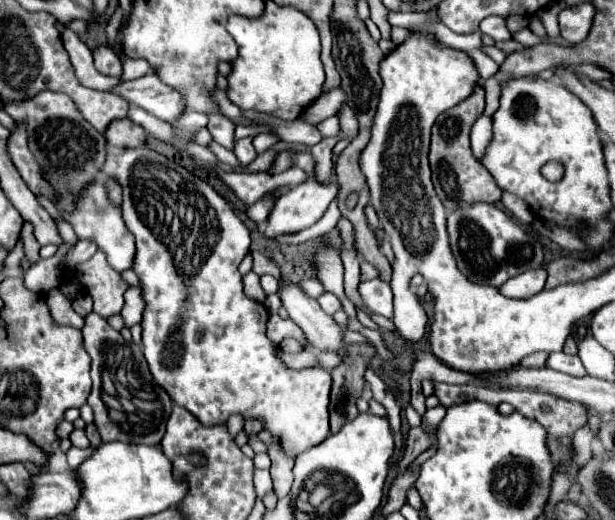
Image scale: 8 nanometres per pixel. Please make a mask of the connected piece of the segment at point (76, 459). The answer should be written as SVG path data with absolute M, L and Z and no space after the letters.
M72 446L72 448L68 450L68 454L66 454L66 456L68 456L68 466L70 466L70 468L78 468L78 466L80 466L86 458L90 458L92 454L94 454L94 446L90 446L90 448L86 448L86 450L80 450L80 448L74 448L74 446Z

